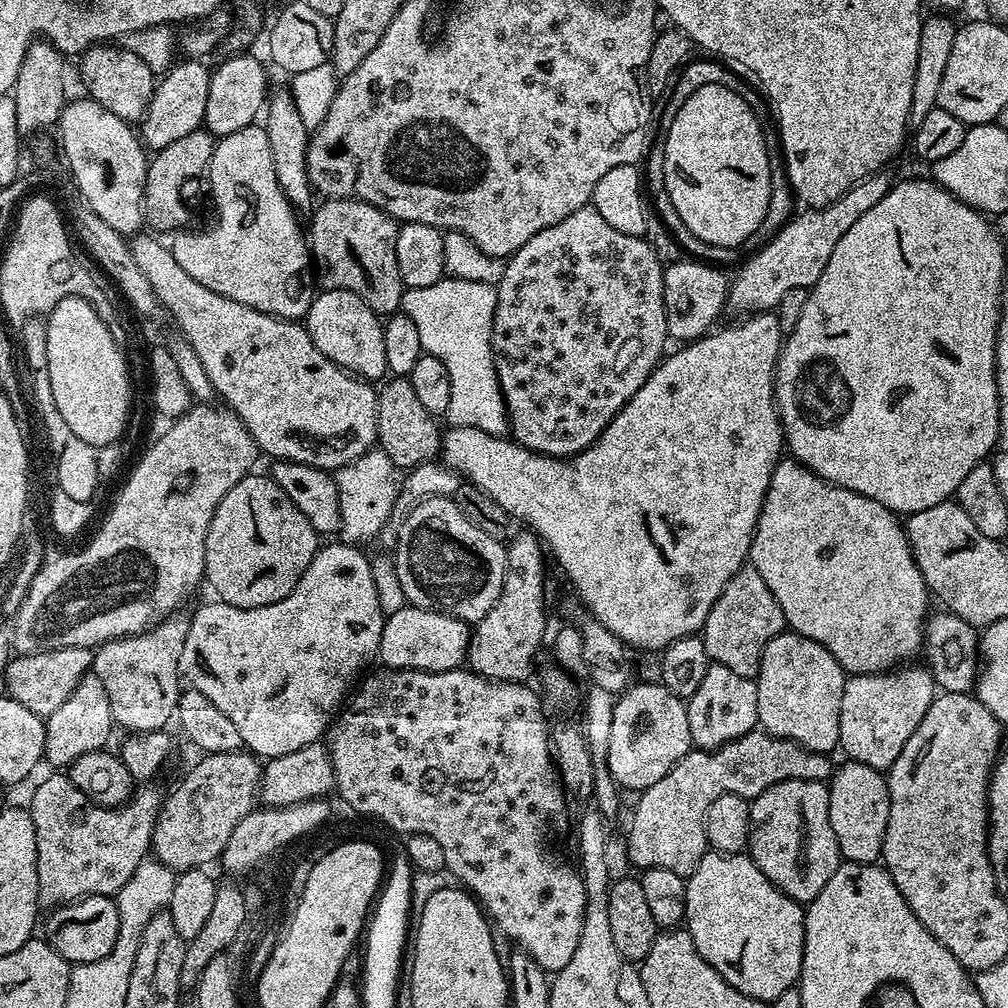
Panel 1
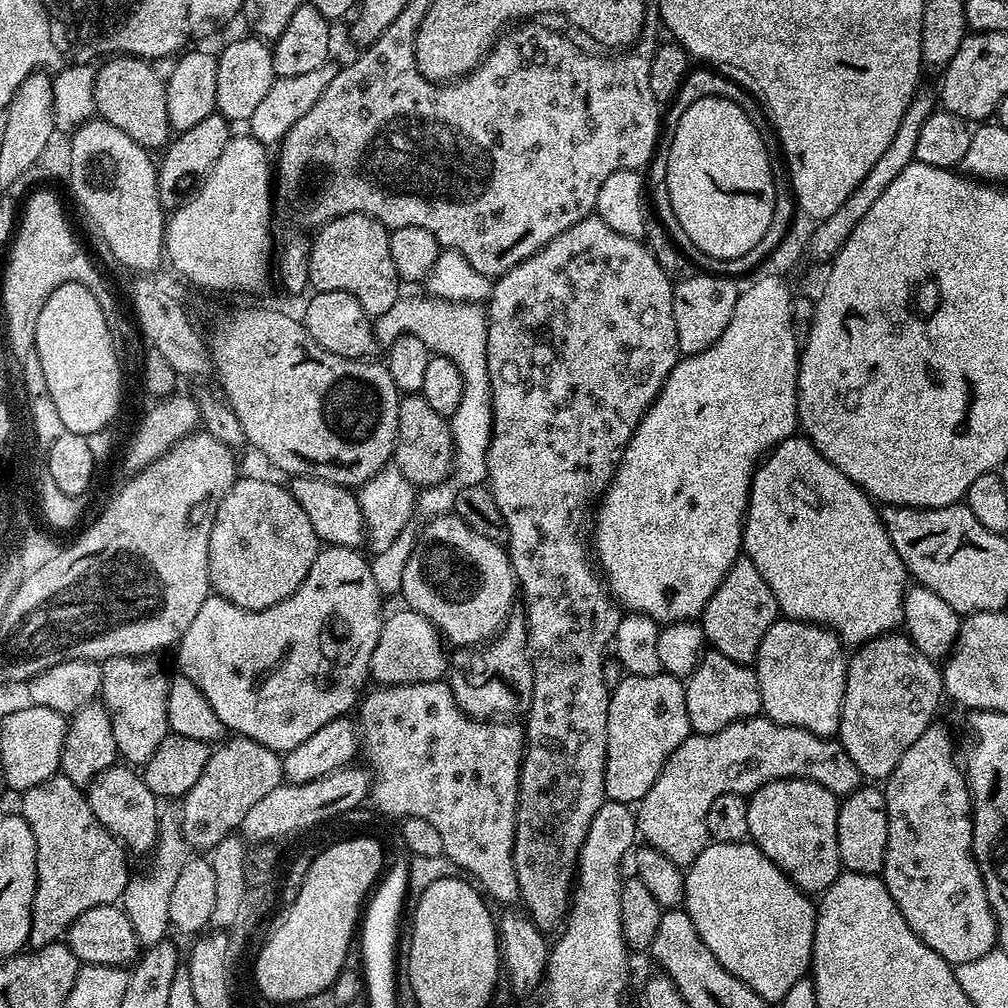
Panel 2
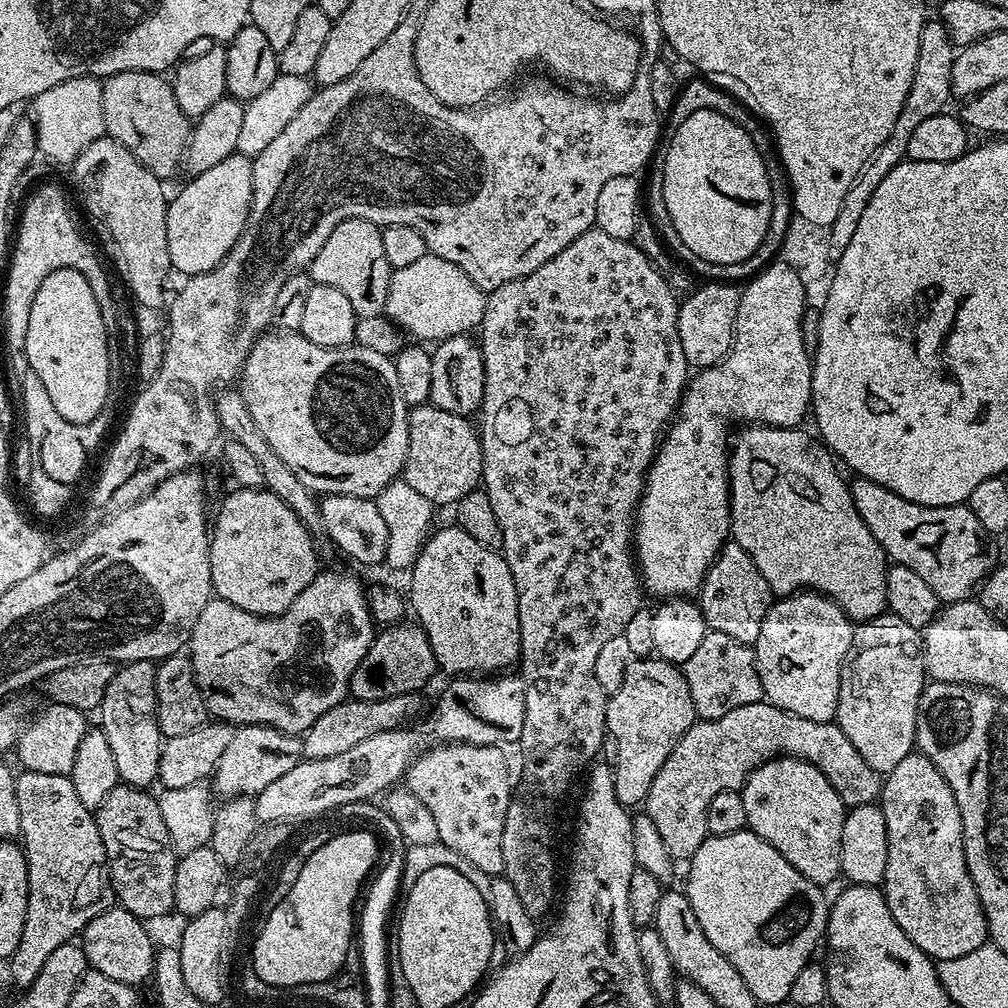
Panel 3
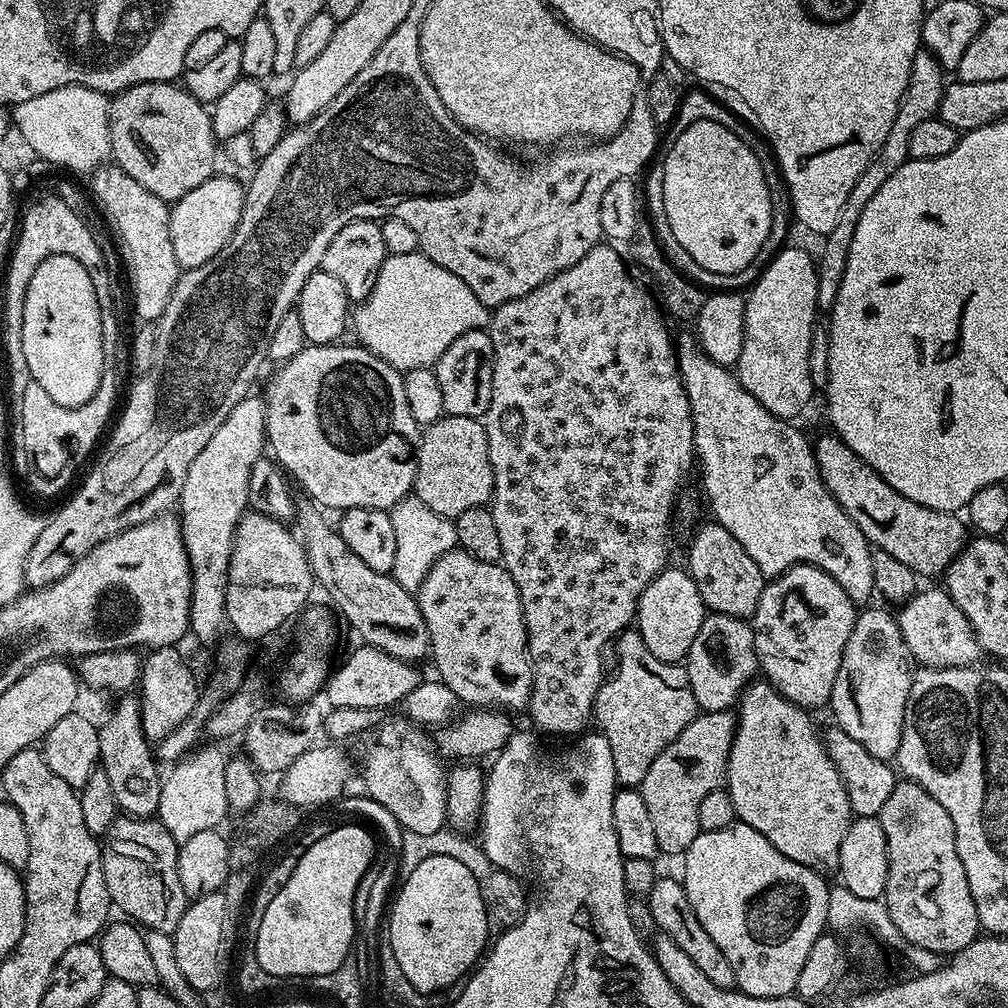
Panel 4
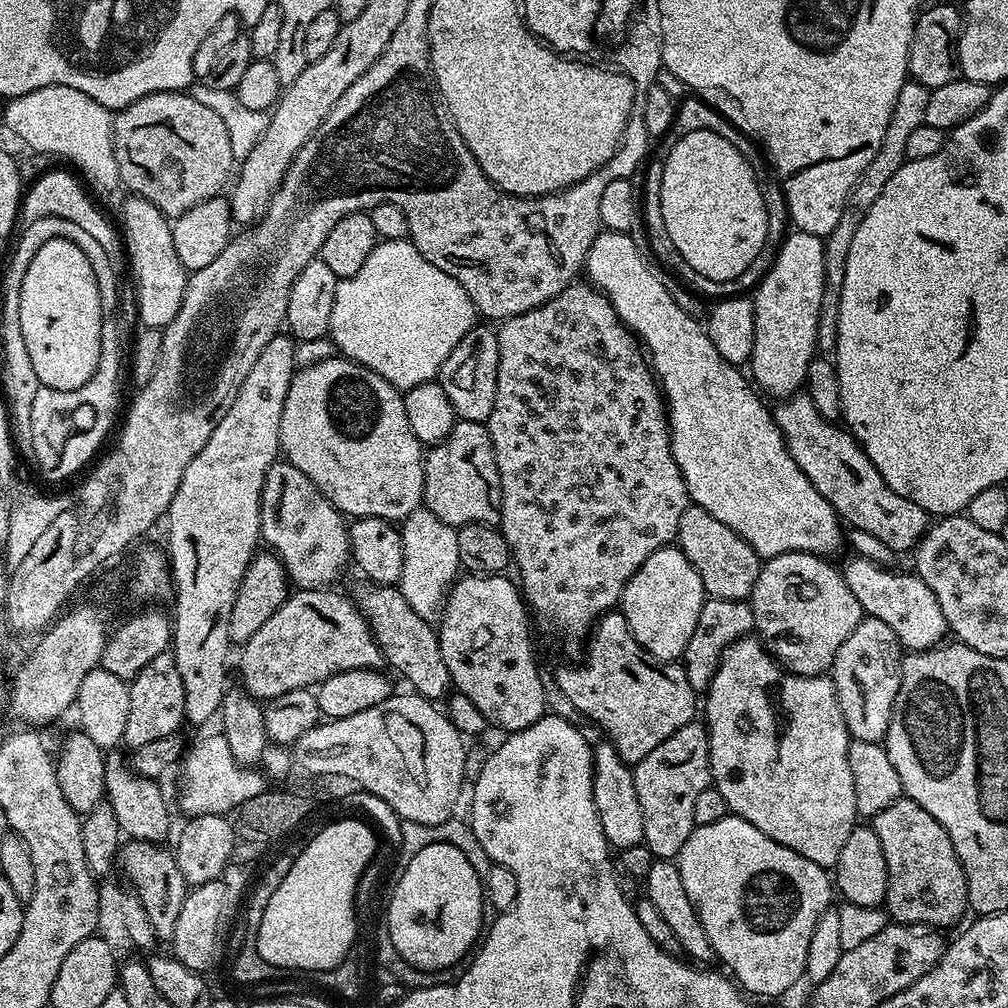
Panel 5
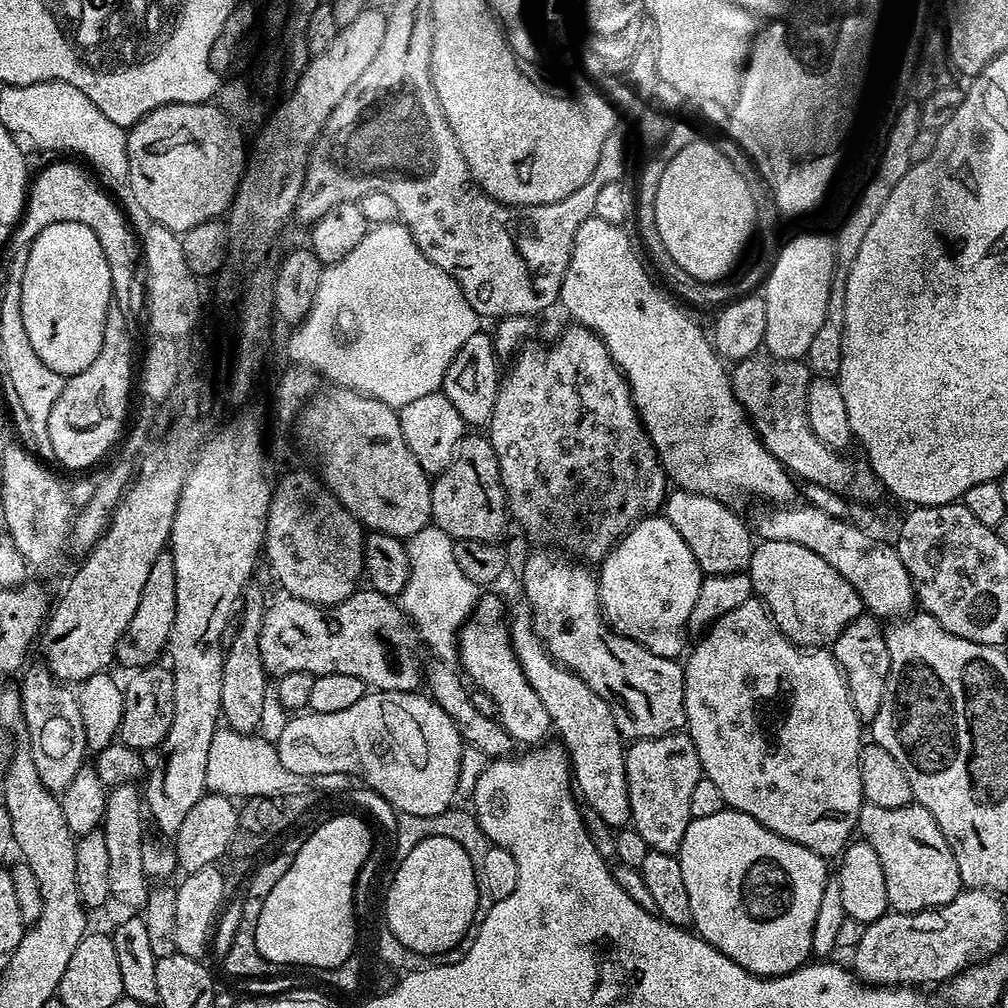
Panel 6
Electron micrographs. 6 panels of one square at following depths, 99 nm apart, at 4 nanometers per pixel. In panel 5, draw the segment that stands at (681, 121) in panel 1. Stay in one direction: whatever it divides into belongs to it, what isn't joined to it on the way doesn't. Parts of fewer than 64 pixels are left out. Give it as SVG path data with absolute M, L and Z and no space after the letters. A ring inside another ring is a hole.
M694 130L690 134L686 134L686 138L682 138L674 146L674 150L668 152L668 156L663 160L664 168L658 173L660 181L660 213L662 219L666 222L666 234L670 234L670 242L674 242L674 247L678 250L678 254L682 254L682 258L686 258L686 262L690 262L690 266L698 274L702 274L705 280L717 280L718 282L726 282L727 280L736 280L749 266L754 262L754 258L758 258L760 252L765 251L768 243L768 215L766 214L766 202L762 202L762 190L760 184L754 178L754 170L750 170L750 162L738 150L738 146L734 146L726 138L722 138L722 134L714 134L710 130Z

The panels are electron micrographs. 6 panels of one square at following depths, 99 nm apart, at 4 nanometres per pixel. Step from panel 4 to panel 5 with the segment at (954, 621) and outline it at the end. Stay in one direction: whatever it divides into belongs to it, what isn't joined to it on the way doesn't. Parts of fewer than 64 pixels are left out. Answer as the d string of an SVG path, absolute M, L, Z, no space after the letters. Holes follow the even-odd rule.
M853 555L851 559L842 564L844 581L846 586L850 586L850 594L854 594L854 598L858 598L865 616L873 616L886 622L886 626L890 626L890 630L894 630L901 645L913 652L924 652L928 648L935 648L945 639L946 625L942 606L938 606L938 598L934 598L934 590L930 590L930 586L926 586L926 582L922 582L920 576L911 571L908 571L909 573L896 572L897 570L892 568L879 568L864 556Z

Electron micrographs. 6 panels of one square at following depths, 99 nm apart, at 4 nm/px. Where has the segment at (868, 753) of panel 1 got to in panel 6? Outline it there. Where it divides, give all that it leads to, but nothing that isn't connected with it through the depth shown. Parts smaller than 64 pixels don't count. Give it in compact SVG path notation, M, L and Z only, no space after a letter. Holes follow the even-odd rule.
M862 614L838 637L835 644L831 645L830 651L840 663L844 677L848 679L854 710L859 714L861 721L870 722L882 706L884 683L888 681L890 670L890 650L885 625L871 614Z

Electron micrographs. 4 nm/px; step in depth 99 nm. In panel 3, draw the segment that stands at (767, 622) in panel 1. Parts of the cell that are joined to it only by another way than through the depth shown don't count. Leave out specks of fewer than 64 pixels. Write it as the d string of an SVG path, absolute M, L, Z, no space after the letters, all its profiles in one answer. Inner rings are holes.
M735 542L725 543L721 548L698 593L700 612L709 629L749 646L755 645L758 630L762 630L762 618L766 618L773 599L766 578L758 574L758 566L754 566L750 554Z

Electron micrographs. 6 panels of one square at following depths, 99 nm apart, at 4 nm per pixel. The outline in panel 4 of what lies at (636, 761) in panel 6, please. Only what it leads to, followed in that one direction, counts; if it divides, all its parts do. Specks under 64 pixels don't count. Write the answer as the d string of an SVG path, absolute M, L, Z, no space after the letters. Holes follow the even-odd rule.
M731 711L700 712L650 762L650 770L646 770L646 778L641 782L638 791L642 794L642 802L646 802L646 810L654 825L654 834L658 837L658 846L666 857L679 857L698 838L701 832L698 826L698 806L702 798L710 794L710 790L721 787L728 775L728 755L732 745L732 736L736 733L736 716Z

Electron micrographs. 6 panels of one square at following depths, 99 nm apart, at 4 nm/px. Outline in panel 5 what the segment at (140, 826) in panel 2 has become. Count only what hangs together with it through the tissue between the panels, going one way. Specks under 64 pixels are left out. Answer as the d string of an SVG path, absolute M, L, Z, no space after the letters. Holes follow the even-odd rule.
M129 839L118 853L118 868L124 871L125 878L132 883L131 891L140 899L142 906L146 908L146 913L150 916L150 923L154 926L154 934L157 941L160 942L171 941L174 926L178 922L178 914L182 911L182 902L188 897L190 891L189 885L185 884L182 878L182 870L178 870L175 855L169 849L167 852L166 848L159 843Z

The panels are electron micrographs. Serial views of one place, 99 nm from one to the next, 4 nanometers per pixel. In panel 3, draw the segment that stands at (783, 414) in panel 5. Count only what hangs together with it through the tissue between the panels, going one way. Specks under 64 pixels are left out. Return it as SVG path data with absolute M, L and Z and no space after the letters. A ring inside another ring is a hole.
M863 478L851 481L852 497L862 522L892 564L910 566L944 604L967 600L984 577L997 567L990 534L964 504L922 506Z

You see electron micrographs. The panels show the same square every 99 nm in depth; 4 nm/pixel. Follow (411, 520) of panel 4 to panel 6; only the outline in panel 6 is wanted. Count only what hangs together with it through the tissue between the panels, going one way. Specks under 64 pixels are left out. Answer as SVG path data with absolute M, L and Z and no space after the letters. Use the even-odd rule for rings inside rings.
M435 526L422 528L413 536L407 537L410 574L408 575L406 586L398 597L400 608L408 615L412 625L419 632L423 647L427 651L429 648L433 652L431 655L435 659L445 662L452 662L457 659L461 629L468 623L468 619L471 618L472 611L476 609L476 601L478 599L478 586L474 582L470 582L470 578L466 578L466 574L462 574L462 570L458 567L458 562L454 559L452 542L452 536L446 534L446 530Z

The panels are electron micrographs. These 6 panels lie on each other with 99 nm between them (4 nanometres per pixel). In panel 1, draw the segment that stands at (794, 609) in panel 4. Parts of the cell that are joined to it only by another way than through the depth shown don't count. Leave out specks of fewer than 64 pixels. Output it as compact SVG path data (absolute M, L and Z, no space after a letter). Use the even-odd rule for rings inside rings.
M791 630L779 632L766 646L762 654L760 673L754 679L758 690L758 724L763 731L825 754L831 753L831 748L835 749L839 745L838 714L842 710L842 690L846 673L834 658L834 654L826 650L826 646Z

